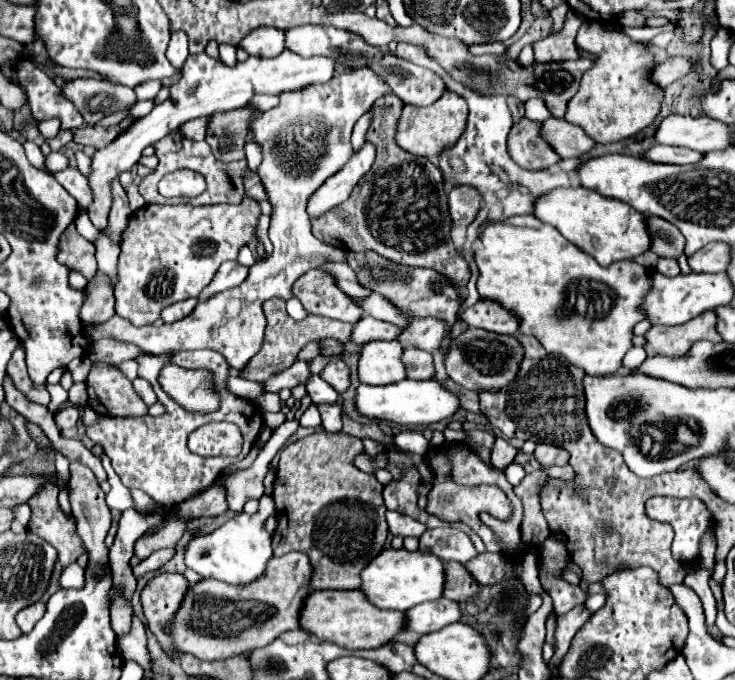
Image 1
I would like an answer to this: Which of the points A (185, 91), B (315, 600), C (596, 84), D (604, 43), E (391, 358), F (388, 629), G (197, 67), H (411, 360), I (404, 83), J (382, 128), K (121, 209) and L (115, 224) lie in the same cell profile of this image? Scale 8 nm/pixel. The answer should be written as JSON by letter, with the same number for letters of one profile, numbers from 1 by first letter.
{"A":1,"B":2,"C":3,"D":3,"E":4,"F":2,"G":1,"H":5,"I":6,"J":7,"K":8,"L":8}

